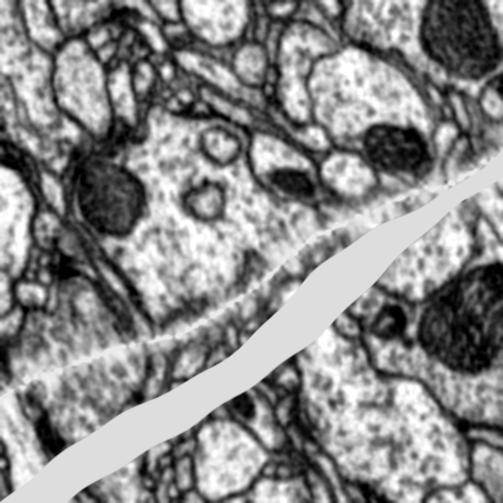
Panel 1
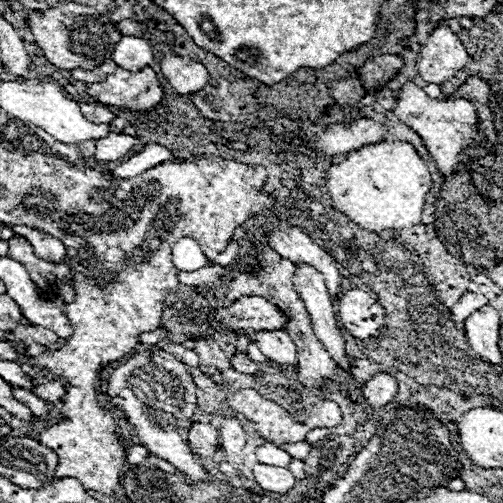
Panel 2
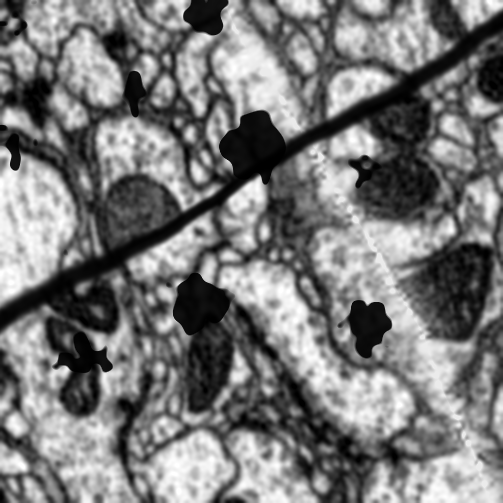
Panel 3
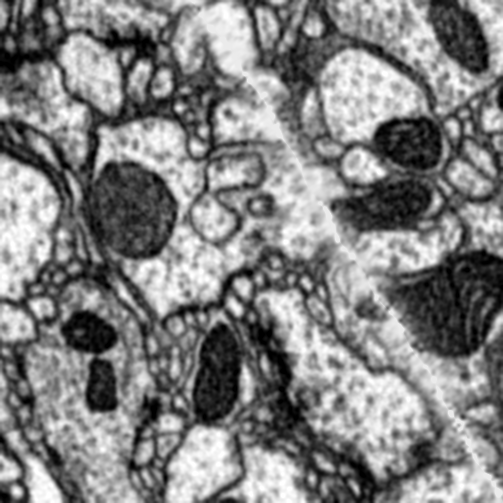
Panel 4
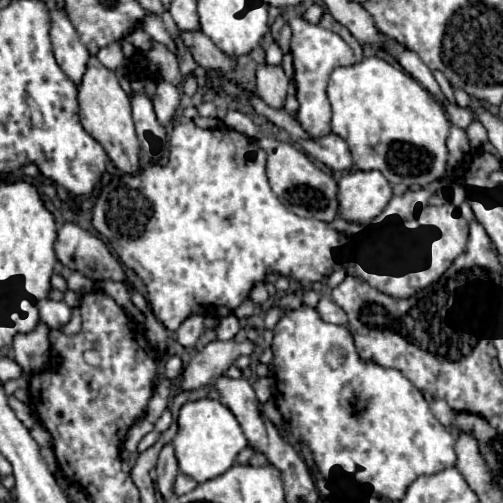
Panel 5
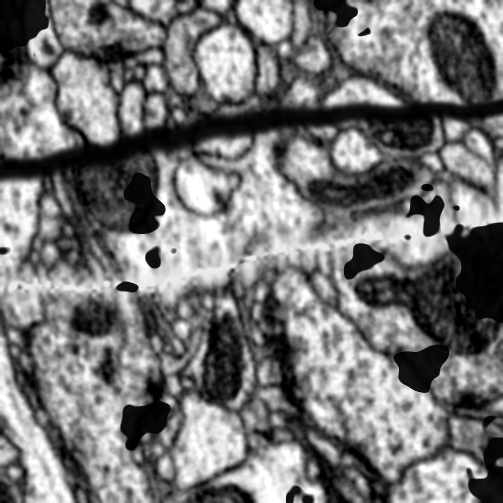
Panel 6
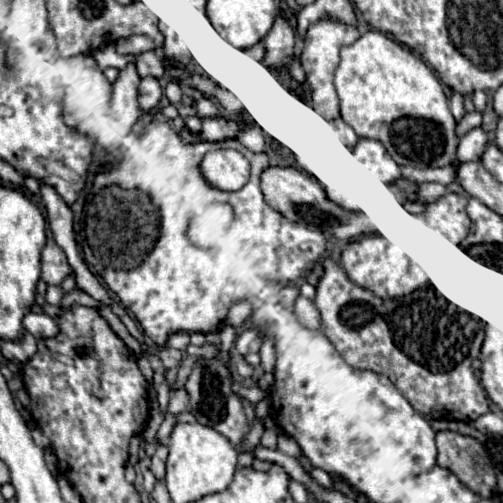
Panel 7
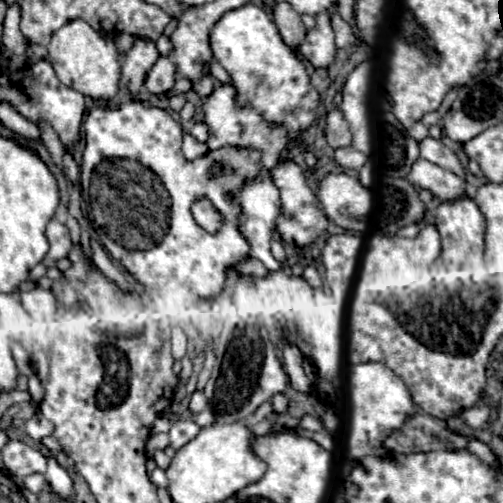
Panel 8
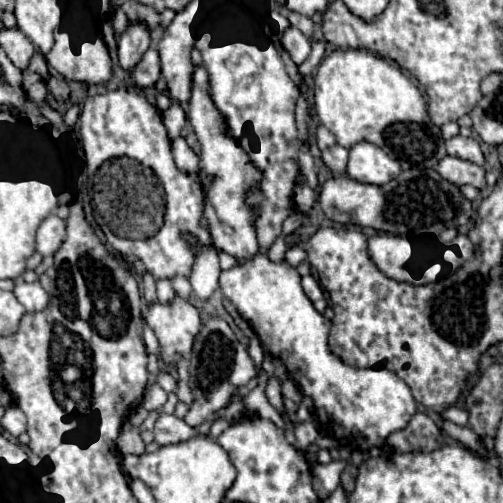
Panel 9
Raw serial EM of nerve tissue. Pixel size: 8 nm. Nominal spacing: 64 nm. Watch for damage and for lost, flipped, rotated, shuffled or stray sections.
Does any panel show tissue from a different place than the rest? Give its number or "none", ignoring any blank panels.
2

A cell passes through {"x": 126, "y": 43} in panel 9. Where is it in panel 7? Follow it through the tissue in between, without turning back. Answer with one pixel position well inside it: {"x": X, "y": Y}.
{"x": 126, "y": 114}

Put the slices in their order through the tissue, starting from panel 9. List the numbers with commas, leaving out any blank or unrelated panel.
9, 3, 8, 4, 6, 7, 1, 5

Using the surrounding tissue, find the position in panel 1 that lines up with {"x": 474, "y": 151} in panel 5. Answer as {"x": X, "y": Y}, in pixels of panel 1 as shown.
{"x": 462, "y": 147}

